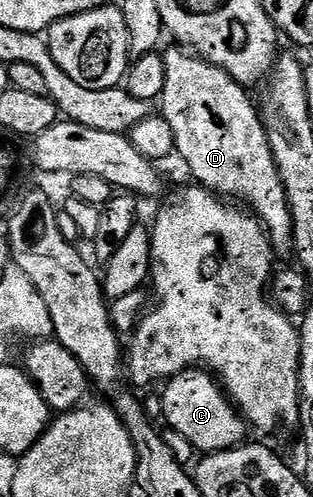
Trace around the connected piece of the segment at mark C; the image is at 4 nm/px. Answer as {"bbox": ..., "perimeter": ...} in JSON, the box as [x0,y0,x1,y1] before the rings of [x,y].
{"bbox":[161,367,249,455],"perimeter":[[[196,367],[188,369],[185,373],[179,373],[162,386],[161,396],[163,421],[171,424],[170,432],[179,433],[185,439],[189,439],[192,450],[200,449],[200,454],[206,455],[244,444],[246,437],[243,436],[246,435],[247,429],[249,430],[248,422],[210,372]]]}

